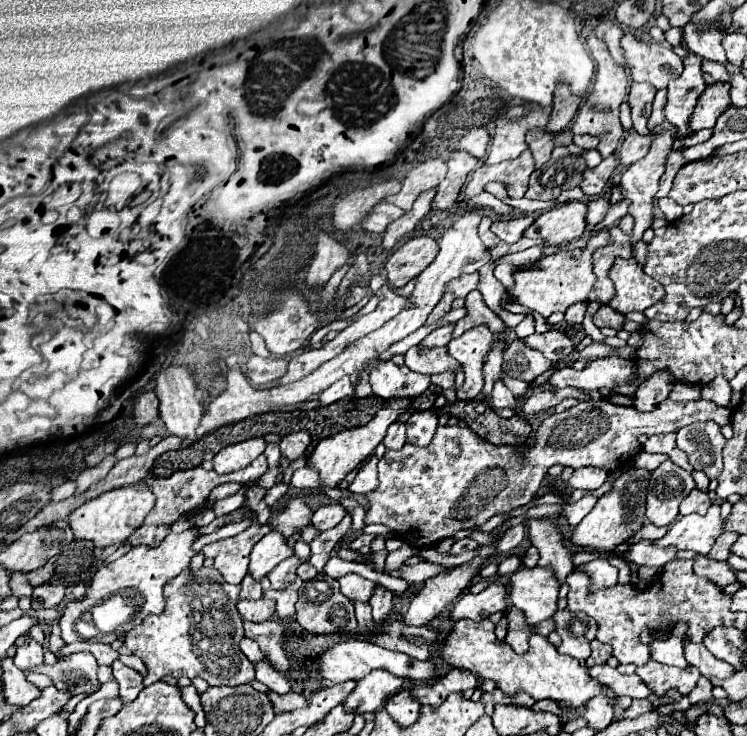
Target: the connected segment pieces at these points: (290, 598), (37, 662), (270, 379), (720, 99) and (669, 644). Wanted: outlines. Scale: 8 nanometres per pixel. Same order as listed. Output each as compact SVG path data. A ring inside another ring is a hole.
M297 578L293 584L289 584L285 590L267 590L263 596L273 598L277 602L277 616L283 618L291 618L295 614L295 602L297 602L297 594L301 588L301 578Z
M29 636L27 642L17 648L17 654L15 654L13 662L21 670L41 666L43 664L43 648L41 648L41 644Z
M253 354L245 362L245 374L255 386L269 386L269 384L275 384L287 372L287 364L289 362L285 358L269 360Z
M715 82L711 84L705 94L701 94L695 112L693 112L693 130L703 130L703 128L713 128L717 118L729 108L731 98L729 98L731 84L729 82Z
M679 622L673 630L671 630L671 636L669 640L661 642L661 640L655 640L651 644L651 658L661 662L661 664L667 664L680 668L687 668L689 664L684 657L683 642L681 641L683 636L687 632L687 624L685 622Z

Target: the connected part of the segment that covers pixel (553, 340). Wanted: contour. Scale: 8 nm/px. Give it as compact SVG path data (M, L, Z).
M549 330L545 334L533 334L529 338L523 338L523 342L543 352L545 358L549 360L561 360L563 356L569 356L575 350L575 342L559 330Z

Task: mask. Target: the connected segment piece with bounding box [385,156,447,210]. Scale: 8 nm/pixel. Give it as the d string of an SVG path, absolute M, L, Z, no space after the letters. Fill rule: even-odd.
M429 158L425 162L421 162L419 166L415 166L407 178L403 180L403 188L399 194L387 196L385 200L399 206L401 210L409 210L415 202L415 198L429 188L437 188L439 182L445 178L447 174L447 164L443 158Z

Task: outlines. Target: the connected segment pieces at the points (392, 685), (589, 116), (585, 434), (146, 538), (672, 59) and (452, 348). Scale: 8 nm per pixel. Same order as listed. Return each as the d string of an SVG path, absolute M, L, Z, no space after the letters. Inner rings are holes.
M373 670L357 682L357 688L345 700L347 708L353 708L357 714L379 710L385 700L399 692L405 684L405 678L389 674L387 670Z
M595 34L587 36L587 46L591 50L591 56L597 62L597 72L595 72L593 90L587 96L585 104L579 108L579 112L577 112L577 116L571 124L571 132L573 134L591 134L591 136L598 137L599 144L596 149L605 159L615 153L619 146L619 140L623 136L623 126L619 122L619 106L621 106L621 102L625 100L625 94L627 94L627 74L625 74L625 68L611 58L607 44L603 40L599 40Z
M585 400L561 414L553 414L543 420L535 434L535 444L523 446L521 450L513 450L513 446L493 446L477 436L469 426L437 426L433 440L429 446L413 446L405 444L401 450L387 450L385 456L379 460L379 488L375 492L365 494L369 510L365 514L365 524L385 524L399 540L415 546L415 548L431 548L433 544L451 538L455 532L479 526L487 522L491 516L511 512L529 504L543 478L545 472L553 464L563 464L571 468L583 466L599 466L607 472L617 470L619 466L627 466L635 460L641 452L641 444L637 438L641 434L667 434L683 428L689 422L699 420L713 420L719 426L729 424L731 410L721 408L709 400L697 402L673 402L665 400L653 412L639 412L633 406L615 406L605 400Z
M261 454L261 456L255 458L247 468L241 468L241 470L237 470L237 472L233 472L233 474L217 474L215 470L209 470L209 472L207 472L207 470L203 470L201 466L197 466L197 468L191 468L191 470L173 472L169 478L155 478L155 480L151 482L151 488L153 488L153 494L157 496L157 502L155 502L153 510L147 514L143 526L137 528L137 530L129 536L127 544L131 544L131 546L141 546L141 544L145 544L145 546L157 546L161 540L165 540L165 536L171 532L169 528L171 528L179 518L189 516L189 512L193 512L193 510L197 510L197 508L203 508L203 504L207 502L207 498L209 498L209 494L211 494L211 490L213 490L215 486L225 484L225 482L243 482L243 484L245 484L245 482L251 482L251 480L261 478L261 476L265 474L265 470L267 470L267 458Z
M625 32L621 36L621 48L625 52L625 66L635 82L667 88L667 80L673 80L683 72L681 58L659 42L643 42L633 32Z
M487 326L467 330L449 342L449 354L463 366L465 384L457 390L459 400L477 400L483 390L483 362L493 344L493 332Z

